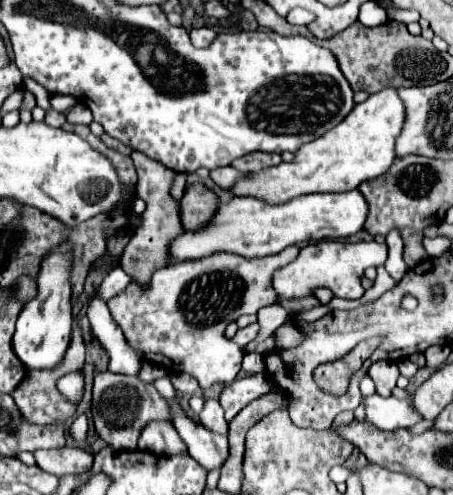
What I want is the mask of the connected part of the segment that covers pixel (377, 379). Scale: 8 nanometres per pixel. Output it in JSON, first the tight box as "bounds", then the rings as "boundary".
{"bounds":[368,361,400,397],"boundary":[[[376,361],[374,365],[370,365],[368,375],[376,383],[376,393],[378,395],[392,397],[392,389],[396,387],[396,379],[400,375],[394,361]]]}

